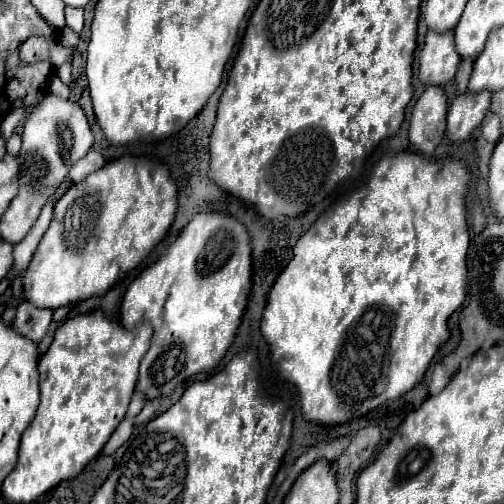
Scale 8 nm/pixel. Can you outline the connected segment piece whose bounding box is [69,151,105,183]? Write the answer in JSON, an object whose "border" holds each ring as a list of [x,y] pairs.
{"border":[[[89,151],[83,159],[79,159],[79,161],[69,169],[69,179],[71,179],[73,183],[77,183],[77,181],[85,179],[89,173],[101,169],[103,165],[105,165],[103,155],[97,153],[97,151]]]}

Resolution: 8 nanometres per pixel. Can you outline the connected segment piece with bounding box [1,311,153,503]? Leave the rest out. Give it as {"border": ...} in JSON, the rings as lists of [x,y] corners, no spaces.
{"border":[[[103,311],[77,315],[65,321],[49,345],[47,353],[39,359],[39,387],[41,403],[35,419],[29,423],[21,437],[19,459],[15,469],[3,481],[3,497],[13,503],[31,503],[57,483],[75,477],[93,457],[97,457],[111,437],[113,429],[127,413],[131,395],[137,385],[139,363],[149,349],[153,329],[147,321],[141,321],[133,331],[125,331],[119,321],[109,319]]]}

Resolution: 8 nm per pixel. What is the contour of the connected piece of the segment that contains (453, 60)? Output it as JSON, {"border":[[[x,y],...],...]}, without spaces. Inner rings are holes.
{"border":[[[427,31],[419,55],[419,79],[425,85],[445,85],[455,77],[461,57],[455,51],[453,31]]]}

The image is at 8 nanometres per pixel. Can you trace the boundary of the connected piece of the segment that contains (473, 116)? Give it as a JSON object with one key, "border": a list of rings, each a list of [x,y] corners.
{"border":[[[491,91],[457,95],[447,111],[447,135],[453,141],[467,139],[475,127],[481,125],[491,105]]]}

